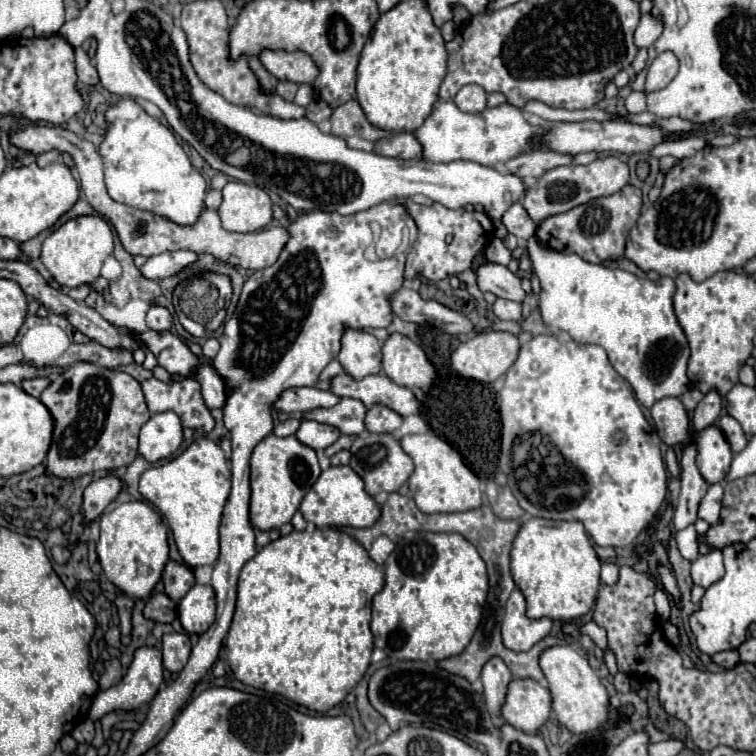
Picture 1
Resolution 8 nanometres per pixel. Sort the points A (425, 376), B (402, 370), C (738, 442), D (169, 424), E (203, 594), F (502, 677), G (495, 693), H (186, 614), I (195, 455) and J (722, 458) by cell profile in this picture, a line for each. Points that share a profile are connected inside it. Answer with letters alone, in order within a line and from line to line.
A B
C
D
E H
F G
I
J

